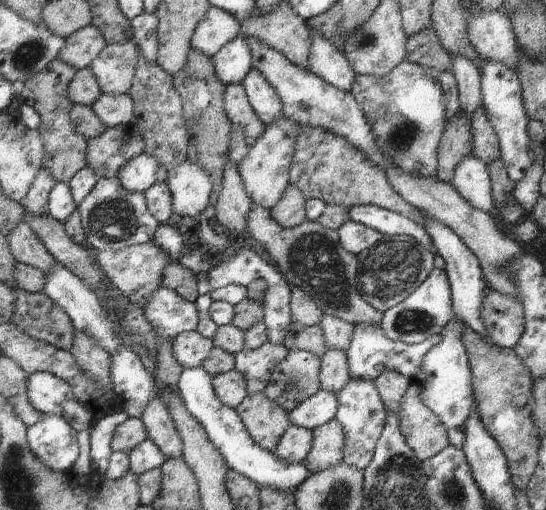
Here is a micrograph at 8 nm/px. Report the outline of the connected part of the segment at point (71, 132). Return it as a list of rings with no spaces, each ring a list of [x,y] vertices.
[[[59,57],[56,58],[42,73],[37,73],[36,77],[30,77],[24,82],[20,98],[39,113],[42,123],[40,124],[39,135],[44,142],[43,167],[50,171],[57,183],[69,183],[81,169],[88,166],[87,162],[87,139],[74,129],[74,124],[70,119],[70,109],[73,102],[68,95],[68,84],[74,79],[78,69],[68,65]]]

